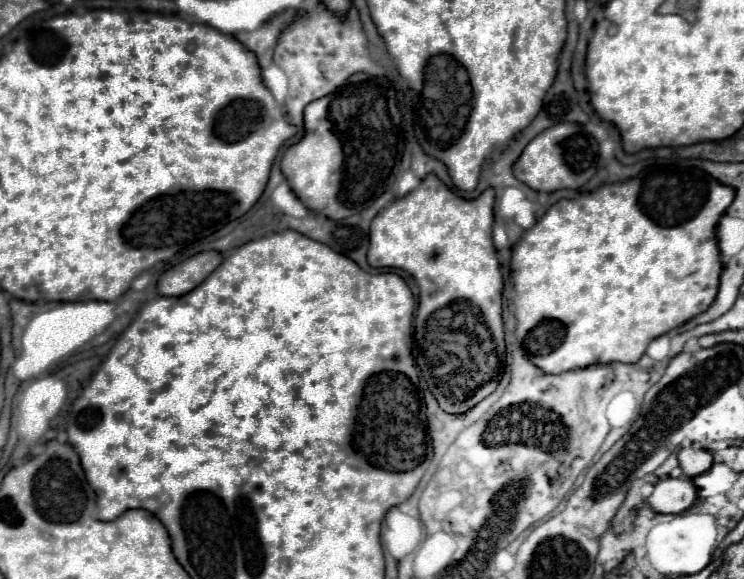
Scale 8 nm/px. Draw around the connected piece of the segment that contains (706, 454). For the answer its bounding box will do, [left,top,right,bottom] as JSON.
[678,449,714,477]

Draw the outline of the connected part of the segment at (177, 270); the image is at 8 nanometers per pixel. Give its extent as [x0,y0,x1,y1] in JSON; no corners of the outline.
[160,251,222,295]

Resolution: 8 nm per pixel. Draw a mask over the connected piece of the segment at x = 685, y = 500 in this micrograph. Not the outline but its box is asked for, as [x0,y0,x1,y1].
[648,479,698,513]

